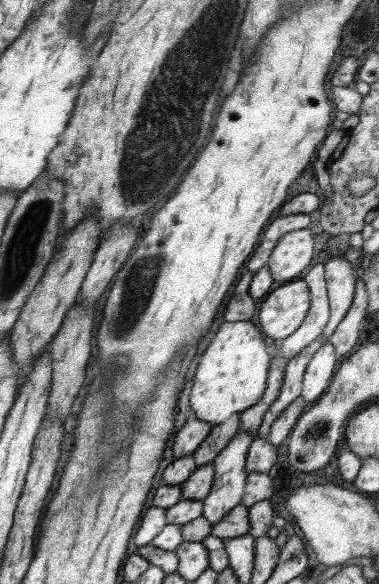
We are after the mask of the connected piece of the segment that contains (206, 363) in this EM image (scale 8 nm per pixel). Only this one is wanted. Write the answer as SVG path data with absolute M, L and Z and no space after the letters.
M225 321L222 323L220 329L216 331L212 343L208 345L208 349L202 353L202 359L196 367L196 375L194 375L194 383L189 396L192 416L200 421L218 425L224 423L232 414L240 414L252 405L256 405L266 388L271 358L272 356L268 353L268 345L266 345L260 329L257 329L254 323L251 321Z

